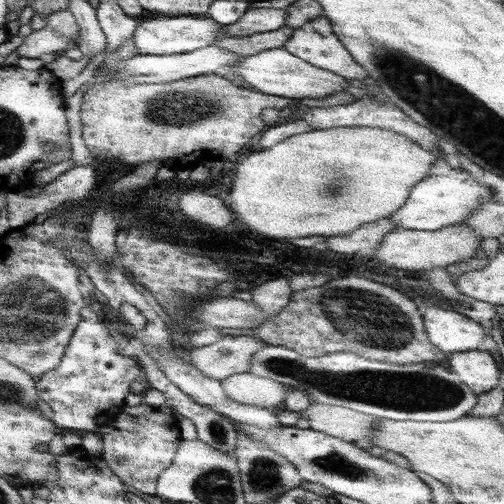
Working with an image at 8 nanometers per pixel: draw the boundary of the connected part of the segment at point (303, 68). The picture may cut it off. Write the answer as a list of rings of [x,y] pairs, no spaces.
[[[284,47],[262,50],[258,54],[245,57],[242,62],[231,68],[229,79],[235,74],[240,76],[246,84],[250,83],[253,91],[288,99],[324,99],[330,95],[345,92],[346,88],[350,86],[348,79],[329,70],[312,66],[305,60],[290,54],[290,51]]]

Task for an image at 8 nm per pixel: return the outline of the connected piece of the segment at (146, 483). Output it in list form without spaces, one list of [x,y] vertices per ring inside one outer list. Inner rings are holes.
[[[158,409],[134,417],[132,430],[114,428],[102,435],[102,459],[108,468],[127,486],[136,488],[146,495],[156,495],[160,474],[172,465],[180,446],[181,431],[174,414],[165,414]]]

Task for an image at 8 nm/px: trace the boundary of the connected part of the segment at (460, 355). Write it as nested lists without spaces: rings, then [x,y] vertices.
[[[467,350],[448,355],[448,366],[477,395],[499,384],[500,368],[488,351]]]

